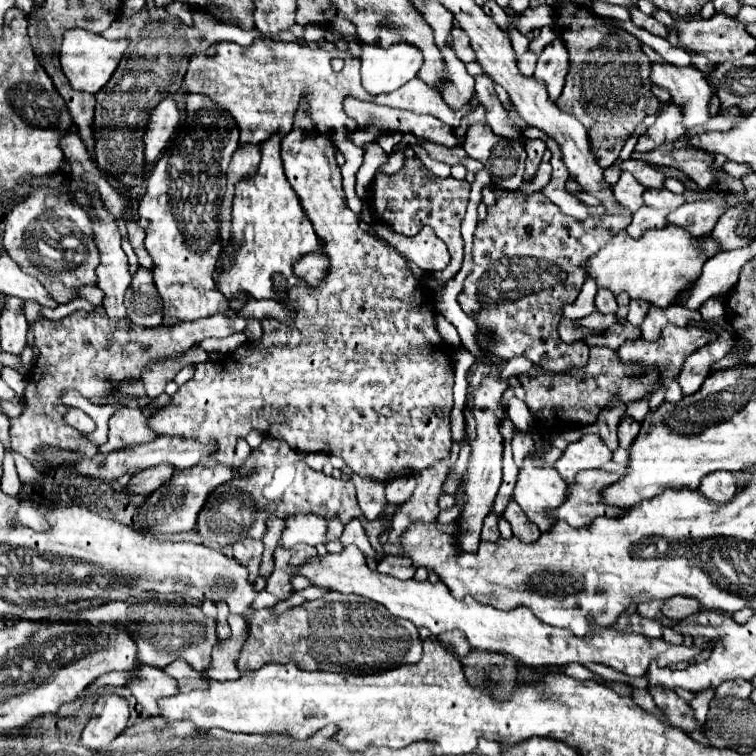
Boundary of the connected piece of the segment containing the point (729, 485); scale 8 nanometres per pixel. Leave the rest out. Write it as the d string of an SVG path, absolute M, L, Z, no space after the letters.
M717 471L717 473L709 473L709 477L701 479L699 491L707 499L711 499L711 501L727 503L735 495L737 483L735 483L733 473L729 473L729 471Z

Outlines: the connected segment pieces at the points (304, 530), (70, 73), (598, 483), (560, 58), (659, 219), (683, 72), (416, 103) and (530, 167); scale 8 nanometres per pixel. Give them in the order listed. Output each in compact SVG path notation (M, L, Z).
M317 513L287 517L285 529L281 531L279 537L279 545L291 549L297 543L307 543L307 545L327 543L327 517L321 517Z
M67 29L67 33L63 35L63 41L61 41L59 61L61 61L63 73L69 79L73 89L95 95L113 75L125 49L127 49L127 41L109 41L103 35L97 35L97 33L85 31L85 29Z
M589 469L577 473L577 481L569 485L567 499L561 507L547 509L549 519L563 519L571 527L583 527L591 523L597 515L617 517L623 509L609 507L601 501L601 489L613 481L617 481L617 473L605 473L601 469Z
M557 37L539 55L535 67L535 79L541 79L549 91L549 99L555 103L563 91L565 75L569 69L569 55L565 43Z
M645 189L643 193L643 207L633 213L633 221L627 227L631 237L641 237L647 229L663 229L667 225L665 217L685 199L681 195L671 193L669 189Z
M653 63L651 81L671 93L671 103L681 109L683 125L707 123L711 119L709 103L713 89L695 67L675 67L671 63Z
M413 79L407 85L403 85L397 91L389 94L389 105L392 97L398 96L398 108L417 111L417 113L427 113L433 115L437 119L441 119L443 123L447 123L449 127L459 127L461 119L469 113L469 105L465 105L461 111L451 111L445 101L441 99L441 93L431 89L429 85L425 85L421 79Z
M525 139L525 151L527 151L527 175L525 175L525 181L529 181L539 163L541 163L541 157L543 157L543 151L545 151L545 141L541 139Z

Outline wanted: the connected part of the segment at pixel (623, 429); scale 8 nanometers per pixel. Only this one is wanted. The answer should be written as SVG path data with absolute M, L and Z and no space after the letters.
M623 417L621 423L619 423L617 433L619 433L619 447L629 449L631 441L633 441L633 439L637 437L637 433L639 433L639 423L637 423L635 419L631 419L631 417Z

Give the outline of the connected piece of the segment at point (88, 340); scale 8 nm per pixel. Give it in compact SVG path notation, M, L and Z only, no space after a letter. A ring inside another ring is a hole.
M251 299L247 305L237 313L235 319L225 319L223 315L215 315L211 319L199 319L191 323L177 323L177 325L159 325L153 329L147 327L127 327L127 323L113 323L103 307L97 307L95 313L75 311L59 321L35 321L33 333L35 343L39 347L39 357L35 359L35 365L31 373L27 375L27 387L25 387L25 409L19 417L11 419L9 429L9 445L13 451L21 453L37 471L45 473L49 467L45 461L37 461L37 447L39 445L53 445L61 449L73 449L83 453L85 457L93 457L99 451L99 445L87 439L85 433L73 429L65 423L65 413L69 411L67 405L57 405L61 399L61 391L67 387L77 389L83 397L87 397L91 403L97 403L97 399L105 397L105 385L111 383L123 383L125 379L137 379L141 377L145 365L151 365L151 361L161 361L163 357L177 357L191 349L199 339L207 337L227 337L231 333L243 331L249 323L249 319L265 319L273 317L281 323L293 321L295 313L289 309L283 301L275 299Z

